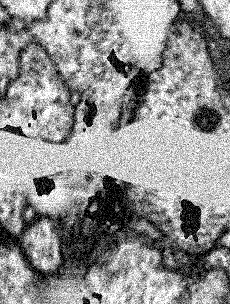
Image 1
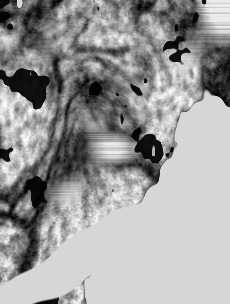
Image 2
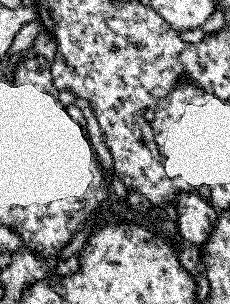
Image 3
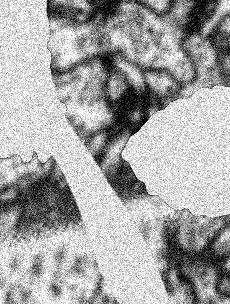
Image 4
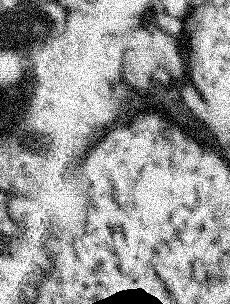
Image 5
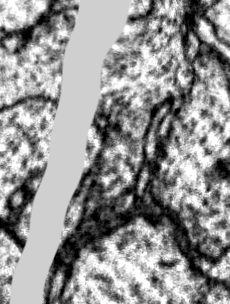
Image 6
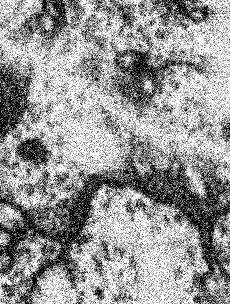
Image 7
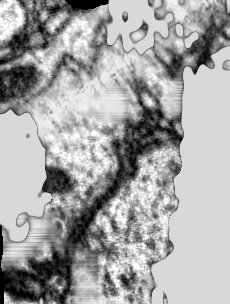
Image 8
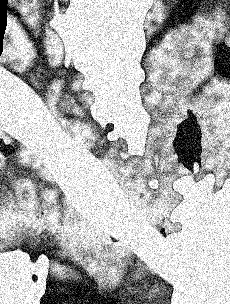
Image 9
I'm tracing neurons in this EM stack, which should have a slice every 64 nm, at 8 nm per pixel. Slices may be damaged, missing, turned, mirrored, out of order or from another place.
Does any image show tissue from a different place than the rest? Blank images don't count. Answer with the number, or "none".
9

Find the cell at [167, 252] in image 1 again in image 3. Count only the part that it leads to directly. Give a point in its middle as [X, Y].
[66, 268]

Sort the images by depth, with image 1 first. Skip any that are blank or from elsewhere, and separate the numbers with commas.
1, 3, 6, 7, 4, 2, 5, 8

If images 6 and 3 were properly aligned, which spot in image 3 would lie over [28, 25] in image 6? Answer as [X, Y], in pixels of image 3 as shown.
[172, 19]

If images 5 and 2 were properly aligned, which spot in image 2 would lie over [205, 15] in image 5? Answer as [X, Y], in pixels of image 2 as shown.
[33, 60]

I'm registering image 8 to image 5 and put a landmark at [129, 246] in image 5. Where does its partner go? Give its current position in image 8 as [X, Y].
[144, 299]

